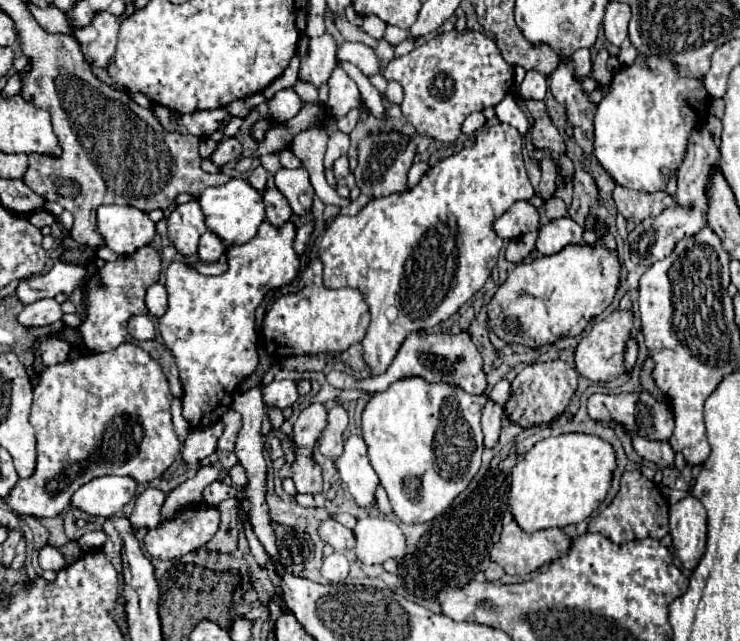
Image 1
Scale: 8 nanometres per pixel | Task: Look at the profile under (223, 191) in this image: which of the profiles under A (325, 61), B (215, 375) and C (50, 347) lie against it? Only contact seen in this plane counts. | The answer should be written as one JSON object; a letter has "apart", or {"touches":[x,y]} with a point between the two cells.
{"A":"apart","B":{"touches":[249,239]},"C":"apart"}

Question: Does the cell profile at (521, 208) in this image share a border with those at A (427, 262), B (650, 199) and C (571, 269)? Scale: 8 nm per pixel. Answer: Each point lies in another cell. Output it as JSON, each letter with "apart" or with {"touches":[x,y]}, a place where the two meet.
{"A":{"touches":[500,214]},"B":"apart","C":"apart"}

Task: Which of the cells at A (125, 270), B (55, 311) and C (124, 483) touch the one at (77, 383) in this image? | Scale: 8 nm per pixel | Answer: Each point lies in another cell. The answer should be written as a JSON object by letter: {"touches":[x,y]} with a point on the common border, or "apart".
{"A":{"touches":[114,348]},"B":"apart","C":{"touches":[102,476]}}

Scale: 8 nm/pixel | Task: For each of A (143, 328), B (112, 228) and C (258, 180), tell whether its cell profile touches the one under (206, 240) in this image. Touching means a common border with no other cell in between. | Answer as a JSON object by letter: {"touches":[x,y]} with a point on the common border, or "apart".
{"A":"apart","B":"apart","C":"apart"}

